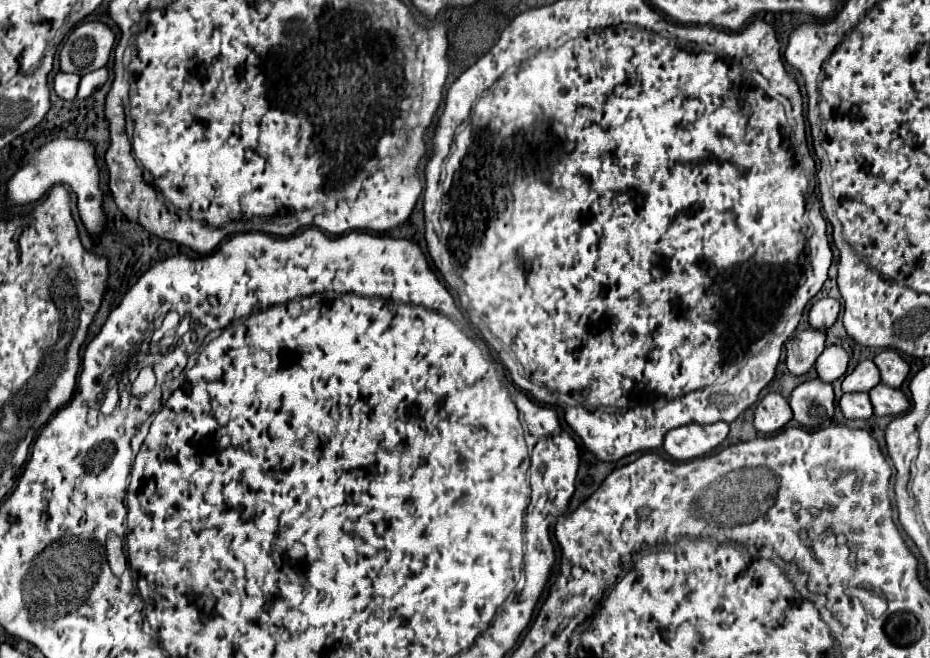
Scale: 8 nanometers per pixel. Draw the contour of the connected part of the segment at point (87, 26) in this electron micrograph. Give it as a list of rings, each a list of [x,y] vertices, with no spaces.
[[[84,22],[70,32],[60,50],[60,70],[88,74],[108,64],[116,34],[104,22]]]

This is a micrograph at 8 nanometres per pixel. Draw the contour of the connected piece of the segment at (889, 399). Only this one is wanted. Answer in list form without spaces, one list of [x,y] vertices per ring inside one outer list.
[[[878,384],[870,392],[870,400],[872,400],[876,416],[900,416],[910,406],[908,398],[900,390],[890,388],[886,384]]]

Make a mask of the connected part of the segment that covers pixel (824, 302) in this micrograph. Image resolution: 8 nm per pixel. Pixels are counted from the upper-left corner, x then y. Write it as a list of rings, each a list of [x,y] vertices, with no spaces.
[[[822,298],[822,300],[812,304],[810,314],[808,314],[808,322],[816,330],[826,330],[836,322],[838,312],[840,312],[840,302],[838,300]]]

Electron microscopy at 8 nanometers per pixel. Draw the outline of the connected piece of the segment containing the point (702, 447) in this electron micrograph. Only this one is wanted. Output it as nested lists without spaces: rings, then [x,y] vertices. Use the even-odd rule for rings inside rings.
[[[716,422],[712,426],[686,424],[682,428],[674,428],[674,432],[666,436],[664,450],[668,452],[670,458],[686,461],[712,452],[724,442],[726,436],[728,436],[726,422]]]

